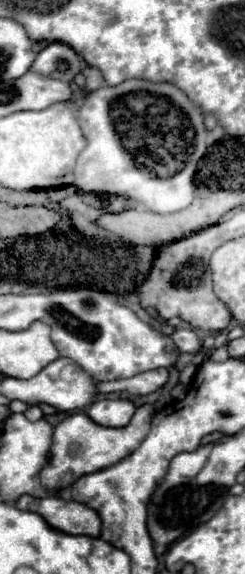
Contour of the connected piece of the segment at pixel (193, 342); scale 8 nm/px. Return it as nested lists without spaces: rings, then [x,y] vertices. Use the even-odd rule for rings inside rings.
[[[176,330],[176,332],[172,334],[172,340],[174,340],[176,346],[180,348],[180,352],[196,354],[196,352],[202,348],[198,336],[196,336],[192,330]]]

